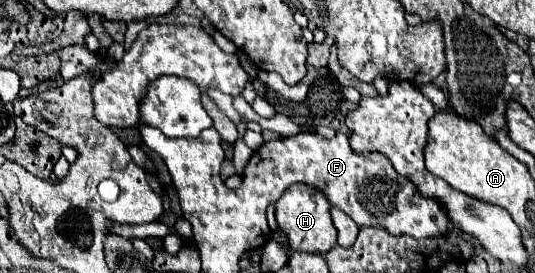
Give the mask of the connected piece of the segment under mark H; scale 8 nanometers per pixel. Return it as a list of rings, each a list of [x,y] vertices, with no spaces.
[[[293,184],[293,186],[289,186],[289,190],[285,190],[285,194],[277,200],[275,208],[277,208],[277,212],[275,212],[277,214],[277,224],[287,234],[289,244],[291,244],[293,250],[325,254],[335,246],[337,230],[331,222],[329,200],[315,186],[311,186],[311,184]]]

